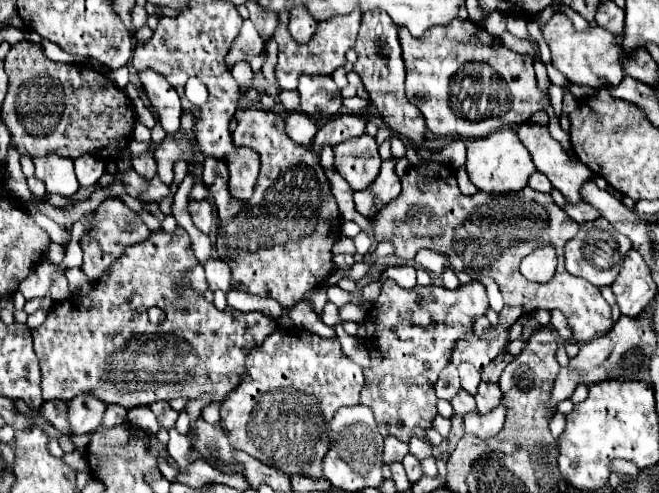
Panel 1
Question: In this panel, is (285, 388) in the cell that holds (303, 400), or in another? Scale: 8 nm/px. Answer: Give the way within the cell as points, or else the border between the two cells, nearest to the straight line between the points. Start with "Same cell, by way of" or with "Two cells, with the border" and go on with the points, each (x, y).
Same cell, by way of (295, 394)

